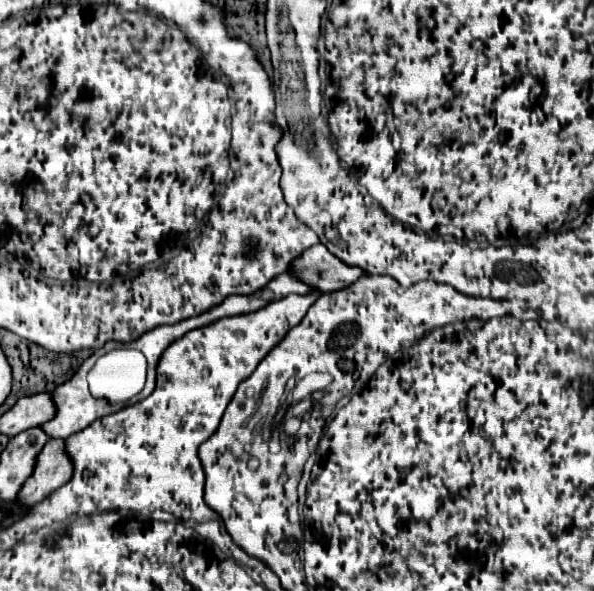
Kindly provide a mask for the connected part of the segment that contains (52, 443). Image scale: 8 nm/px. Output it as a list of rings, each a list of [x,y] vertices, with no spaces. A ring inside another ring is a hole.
[[[47,440],[35,460],[33,474],[25,480],[17,494],[17,504],[33,506],[51,494],[55,488],[67,484],[71,478],[71,460],[63,452],[63,440]]]

